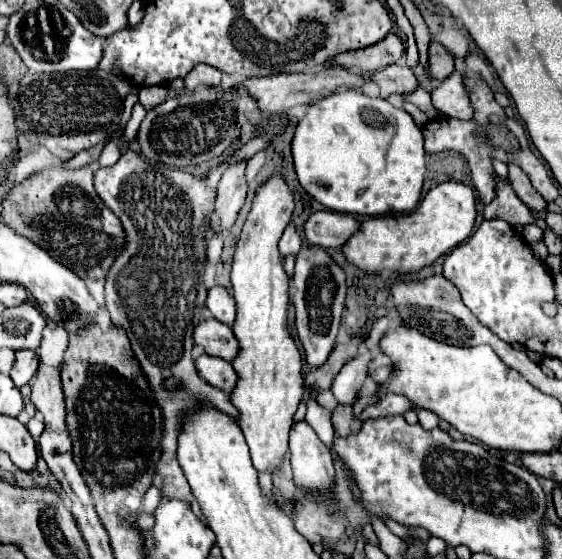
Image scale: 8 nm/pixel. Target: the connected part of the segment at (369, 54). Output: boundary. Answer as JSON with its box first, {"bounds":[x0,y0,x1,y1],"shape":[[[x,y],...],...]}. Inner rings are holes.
{"bounds":[332,34,406,74],"shape":[[[390,34],[386,40],[382,40],[374,46],[338,56],[336,62],[332,62],[332,64],[340,64],[340,66],[350,68],[360,74],[370,74],[370,72],[376,72],[380,68],[400,62],[404,52],[406,52],[406,44],[402,42],[402,38],[396,34]]]}

